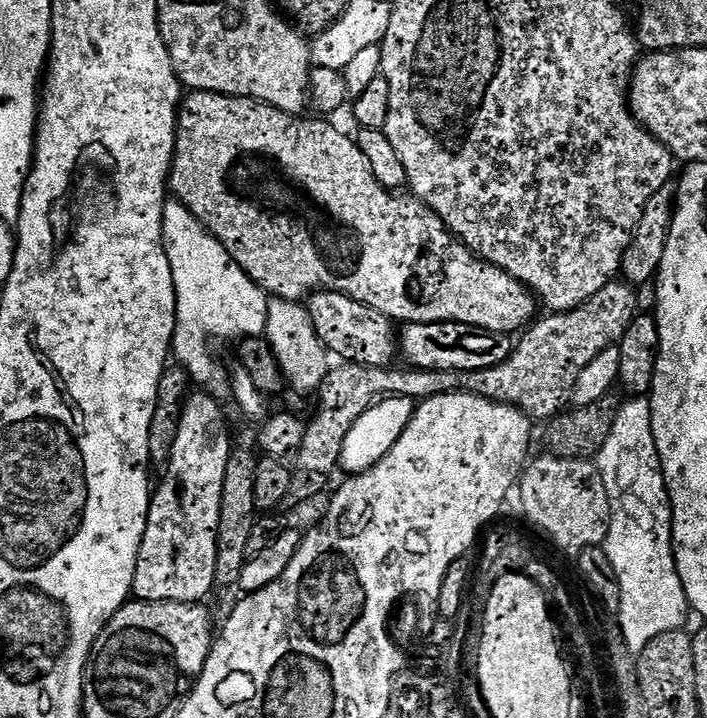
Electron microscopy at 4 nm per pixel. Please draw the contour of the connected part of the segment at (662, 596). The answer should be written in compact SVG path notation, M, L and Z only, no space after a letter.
M628 398L620 409L615 409L610 420L606 446L596 457L596 469L602 474L602 482L606 486L606 494L610 498L610 526L608 537L602 545L604 553L610 558L610 566L614 566L614 574L620 587L620 607L618 623L624 641L634 654L646 650L646 646L658 634L679 632L685 627L690 609L686 590L682 586L682 578L678 578L678 570L674 562L672 549L672 503L668 501L668 487L664 481L664 471L660 465L660 455L654 442L652 429L652 402L648 398Z

